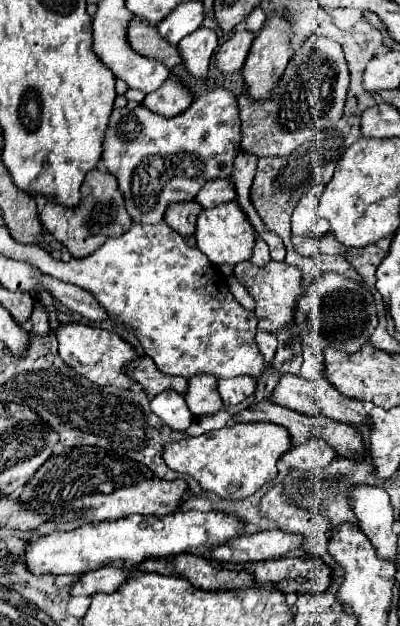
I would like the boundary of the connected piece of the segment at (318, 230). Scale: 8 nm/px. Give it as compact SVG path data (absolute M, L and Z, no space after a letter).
M322 184L312 186L304 194L304 198L298 202L298 206L294 208L294 212L292 212L292 234L294 236L308 236L314 240L322 240L330 232L328 222L324 218L320 218L316 212L322 190L324 190Z

